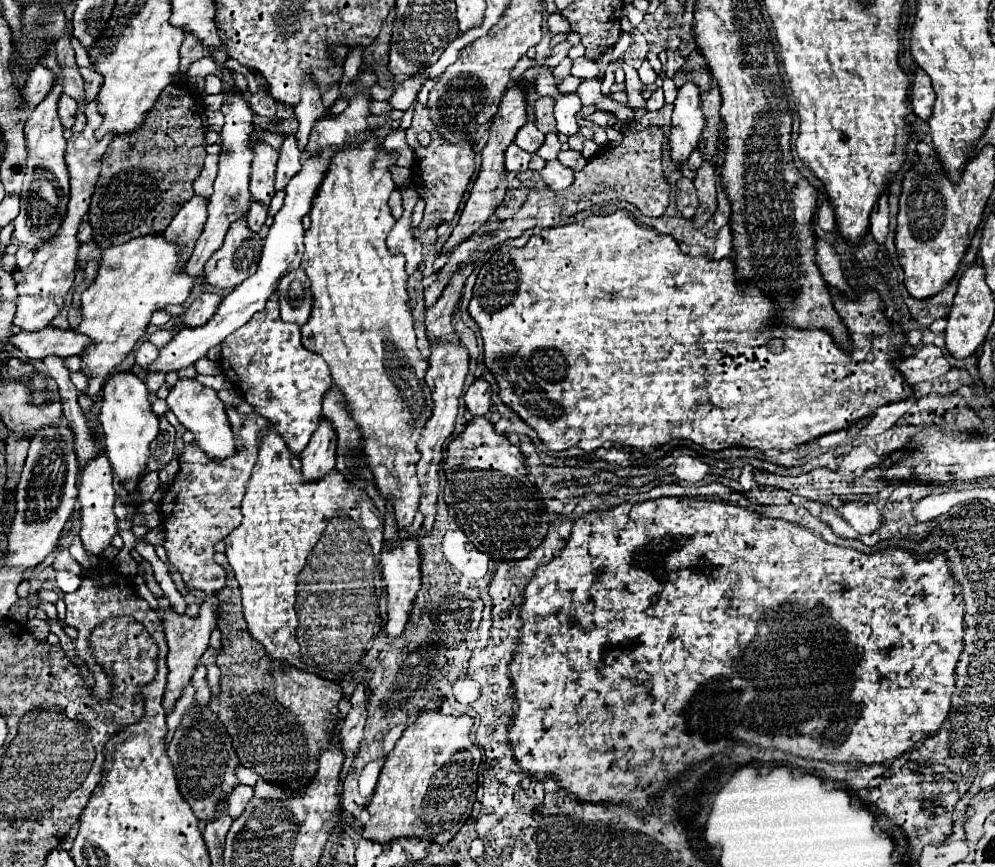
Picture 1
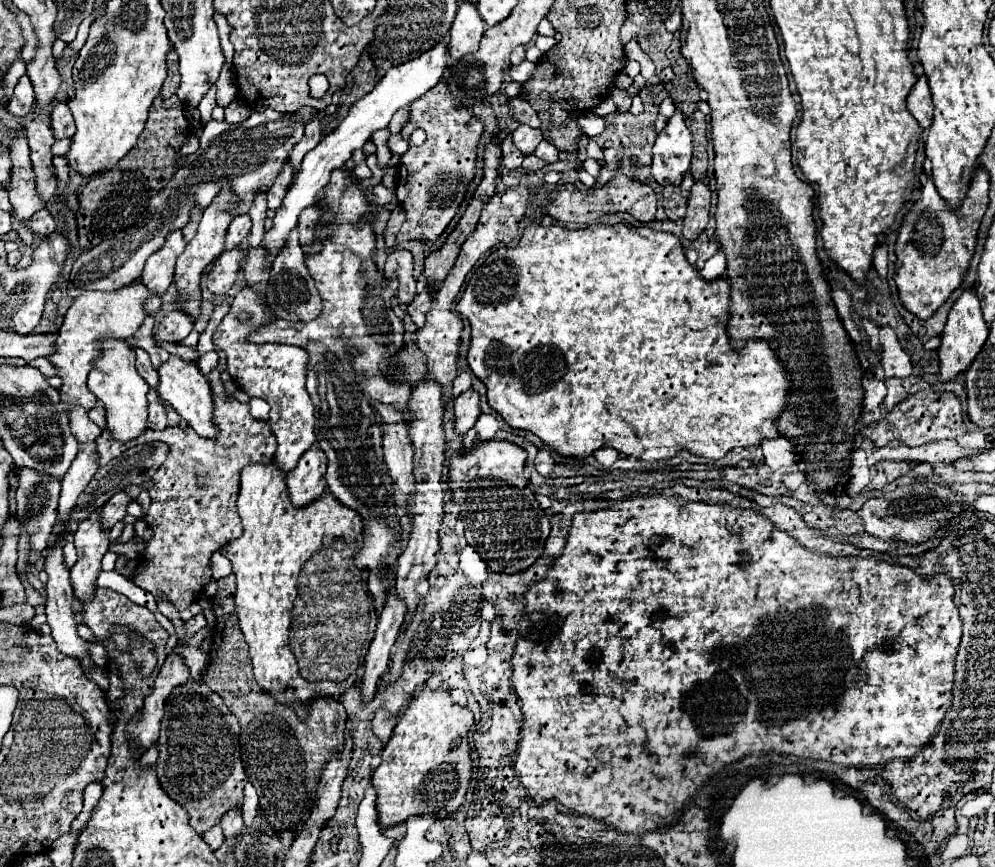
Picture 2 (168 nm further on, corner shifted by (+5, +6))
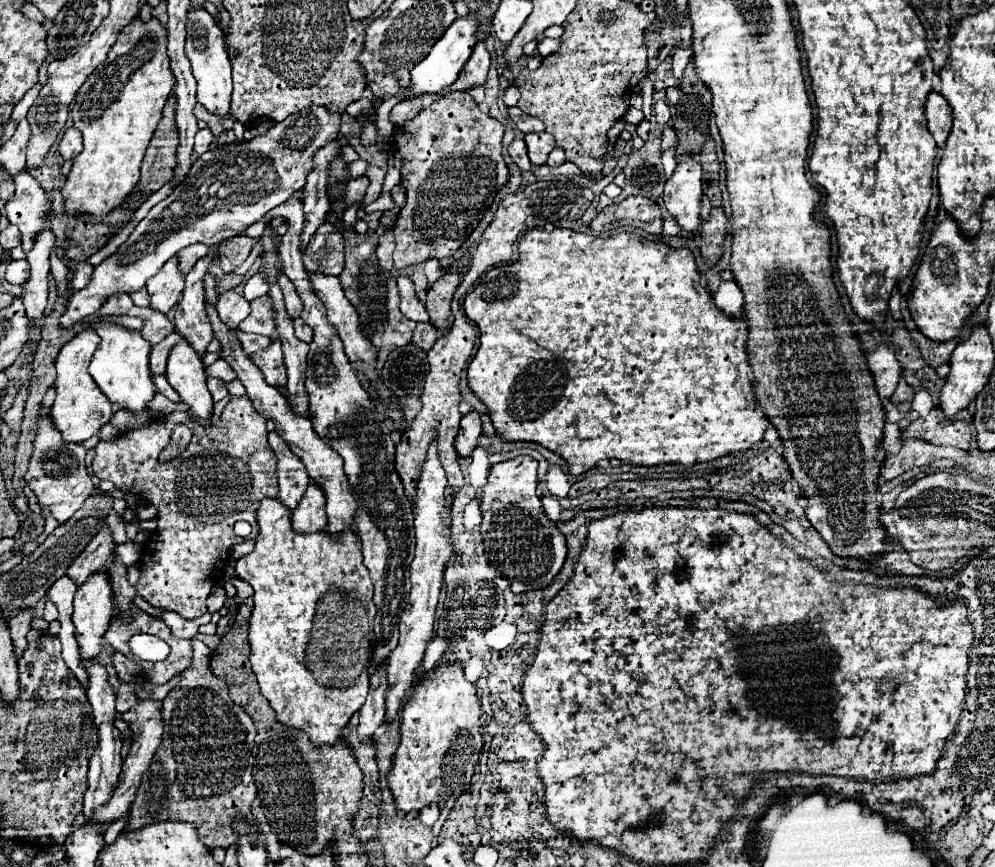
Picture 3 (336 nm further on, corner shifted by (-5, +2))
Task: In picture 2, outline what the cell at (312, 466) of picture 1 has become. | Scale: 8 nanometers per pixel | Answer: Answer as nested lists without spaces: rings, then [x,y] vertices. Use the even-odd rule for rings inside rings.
[[[314,443],[302,453],[298,465],[286,475],[286,485],[290,489],[290,499],[296,507],[304,507],[322,495],[326,487],[326,453]]]

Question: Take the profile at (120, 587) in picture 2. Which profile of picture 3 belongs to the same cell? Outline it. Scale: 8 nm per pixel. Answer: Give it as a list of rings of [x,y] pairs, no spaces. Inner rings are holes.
[[[164,611],[162,613],[162,619],[164,619],[164,623],[166,625],[170,625],[170,629],[172,629],[172,633],[174,633],[174,637],[184,637],[184,639],[194,639],[196,637],[196,633],[198,633],[198,627],[202,625],[202,623],[208,623],[210,621],[210,615],[205,613],[202,617],[198,617],[198,619],[184,619],[184,617],[180,617],[178,613],[174,613],[174,611]]]

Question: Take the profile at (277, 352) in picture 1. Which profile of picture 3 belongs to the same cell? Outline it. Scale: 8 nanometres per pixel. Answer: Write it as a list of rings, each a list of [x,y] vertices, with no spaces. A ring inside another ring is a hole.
[[[270,433],[268,443],[272,451],[276,453],[276,473],[278,473],[278,483],[280,483],[278,499],[282,505],[286,505],[292,511],[304,497],[306,487],[310,485],[310,477],[306,473],[306,467],[282,441],[282,437],[278,437],[278,433]]]

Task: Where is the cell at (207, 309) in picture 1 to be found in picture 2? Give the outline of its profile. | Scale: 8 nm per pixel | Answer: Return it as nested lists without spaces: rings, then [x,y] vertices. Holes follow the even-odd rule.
[[[174,309],[158,325],[158,329],[154,333],[154,339],[172,341],[172,343],[174,341],[182,341],[184,337],[188,337],[192,327],[194,327],[194,317],[184,313],[182,309]]]

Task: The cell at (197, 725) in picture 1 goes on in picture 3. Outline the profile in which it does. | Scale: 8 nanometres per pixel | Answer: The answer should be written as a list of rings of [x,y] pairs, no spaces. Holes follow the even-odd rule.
[[[194,639],[192,645],[194,645],[194,661],[190,669],[182,671],[178,685],[162,701],[162,721],[164,721],[162,743],[156,749],[150,767],[142,775],[142,783],[138,787],[136,799],[130,809],[128,825],[124,827],[124,831],[142,829],[146,825],[152,825],[154,821],[188,821],[196,825],[196,833],[208,849],[216,847],[228,849],[238,839],[230,829],[232,817],[238,817],[242,809],[248,809],[250,813],[252,799],[256,797],[256,785],[252,781],[252,757],[250,757],[256,729],[246,711],[230,701],[226,681],[218,679],[210,671],[212,651],[198,639]]]

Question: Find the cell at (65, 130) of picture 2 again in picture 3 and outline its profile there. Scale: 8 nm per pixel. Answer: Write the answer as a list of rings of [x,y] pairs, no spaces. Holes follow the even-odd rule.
[[[70,127],[64,133],[64,137],[62,137],[60,145],[58,145],[58,151],[60,151],[60,155],[64,159],[74,159],[78,153],[82,153],[82,137],[78,135],[78,129]]]

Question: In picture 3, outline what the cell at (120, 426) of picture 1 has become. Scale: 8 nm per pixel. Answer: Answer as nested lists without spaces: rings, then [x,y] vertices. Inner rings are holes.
[[[100,319],[94,323],[94,329],[100,335],[100,345],[94,351],[90,363],[90,377],[110,399],[110,403],[130,409],[132,413],[146,411],[148,401],[154,397],[154,383],[148,369],[148,355],[152,345],[140,335],[140,331],[130,331],[128,327],[122,327],[114,321]]]

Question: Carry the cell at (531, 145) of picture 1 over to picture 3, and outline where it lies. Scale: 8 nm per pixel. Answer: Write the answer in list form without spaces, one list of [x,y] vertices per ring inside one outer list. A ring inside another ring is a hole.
[[[542,131],[542,133],[528,133],[524,141],[528,147],[528,157],[532,165],[544,165],[548,159],[548,153],[554,149],[554,137]]]

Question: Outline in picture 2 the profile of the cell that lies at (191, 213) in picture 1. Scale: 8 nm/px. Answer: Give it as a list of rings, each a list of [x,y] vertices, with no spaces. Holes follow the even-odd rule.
[[[174,229],[166,237],[164,245],[148,257],[146,267],[142,271],[142,281],[156,295],[162,295],[174,283],[174,263],[178,255],[184,251],[184,247],[186,239],[182,235],[182,229]]]

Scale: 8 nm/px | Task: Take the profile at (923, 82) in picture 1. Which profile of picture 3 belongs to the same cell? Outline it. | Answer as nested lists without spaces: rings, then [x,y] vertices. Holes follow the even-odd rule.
[[[934,91],[930,93],[926,101],[926,117],[928,117],[928,129],[934,135],[938,147],[944,147],[952,129],[952,109],[940,93]]]

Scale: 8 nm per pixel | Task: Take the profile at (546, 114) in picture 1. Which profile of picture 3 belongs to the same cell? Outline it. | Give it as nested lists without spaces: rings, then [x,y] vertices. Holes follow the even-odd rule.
[[[510,107],[508,109],[508,115],[510,115],[510,119],[514,121],[514,125],[522,133],[538,133],[538,131],[544,131],[542,121],[536,121],[536,117],[530,117],[530,115],[522,113],[518,107]]]

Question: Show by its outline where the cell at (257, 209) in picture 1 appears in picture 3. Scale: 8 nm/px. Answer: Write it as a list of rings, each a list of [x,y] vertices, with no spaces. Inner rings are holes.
[[[246,235],[232,237],[230,241],[222,241],[222,245],[218,247],[222,271],[232,273],[236,267],[240,267],[248,259],[254,245],[256,245],[256,241],[246,237]]]

